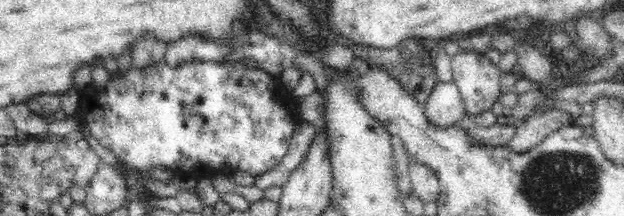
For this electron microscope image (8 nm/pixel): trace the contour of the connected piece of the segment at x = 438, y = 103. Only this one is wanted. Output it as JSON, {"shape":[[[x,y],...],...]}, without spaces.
{"shape":[[[438,82],[431,89],[422,107],[429,127],[435,127],[435,129],[446,129],[464,117],[463,105],[457,98],[457,87],[453,83]]]}

